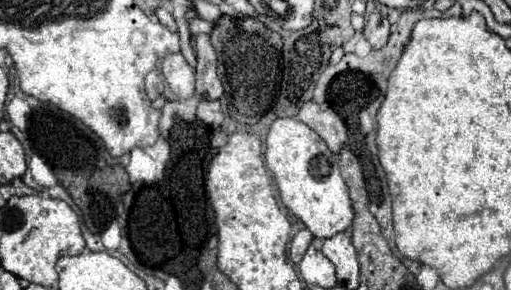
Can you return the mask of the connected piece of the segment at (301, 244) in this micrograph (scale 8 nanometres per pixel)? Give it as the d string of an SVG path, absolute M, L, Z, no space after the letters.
M308 228L300 230L300 232L292 238L292 244L290 244L290 258L292 258L292 262L298 264L298 262L302 260L302 256L304 256L304 252L308 250L312 238L314 238L314 234L312 234Z

